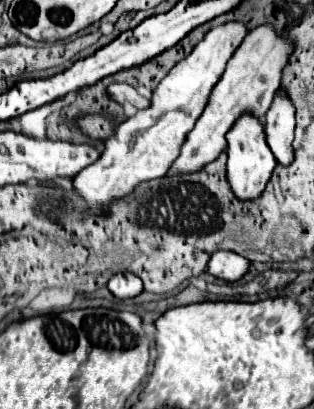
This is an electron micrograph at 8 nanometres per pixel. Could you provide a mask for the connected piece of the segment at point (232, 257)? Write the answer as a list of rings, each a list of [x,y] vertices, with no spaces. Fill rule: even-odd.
[[[218,250],[210,256],[206,270],[220,280],[236,282],[250,270],[250,260],[246,260],[244,256],[238,256],[236,252],[230,252],[230,250]]]

